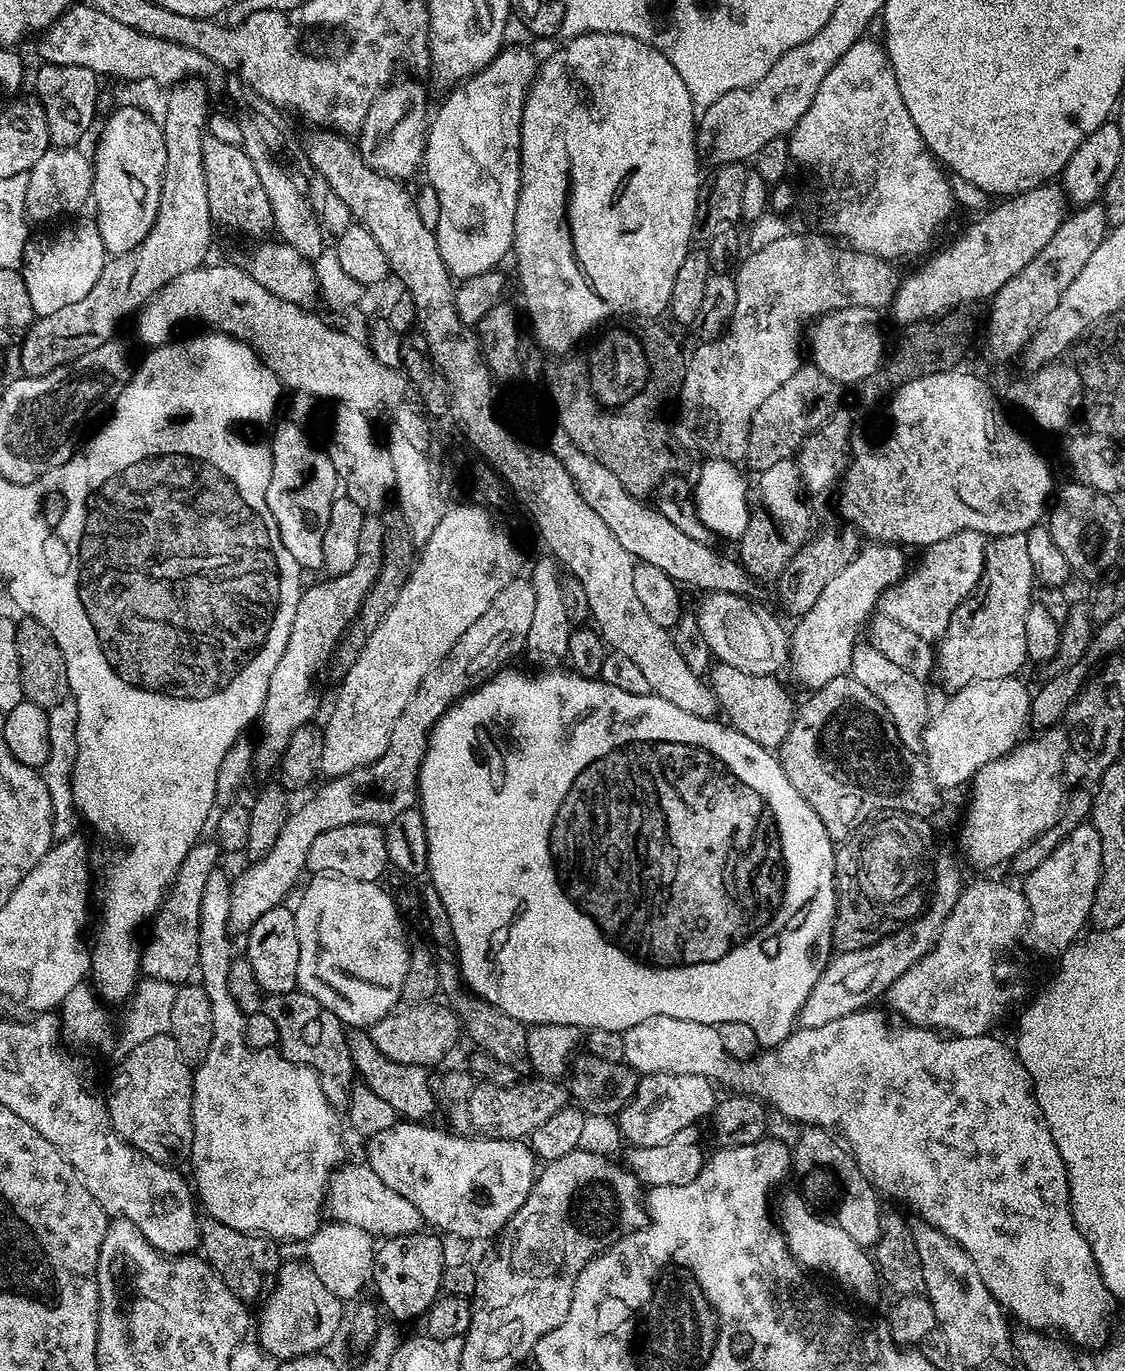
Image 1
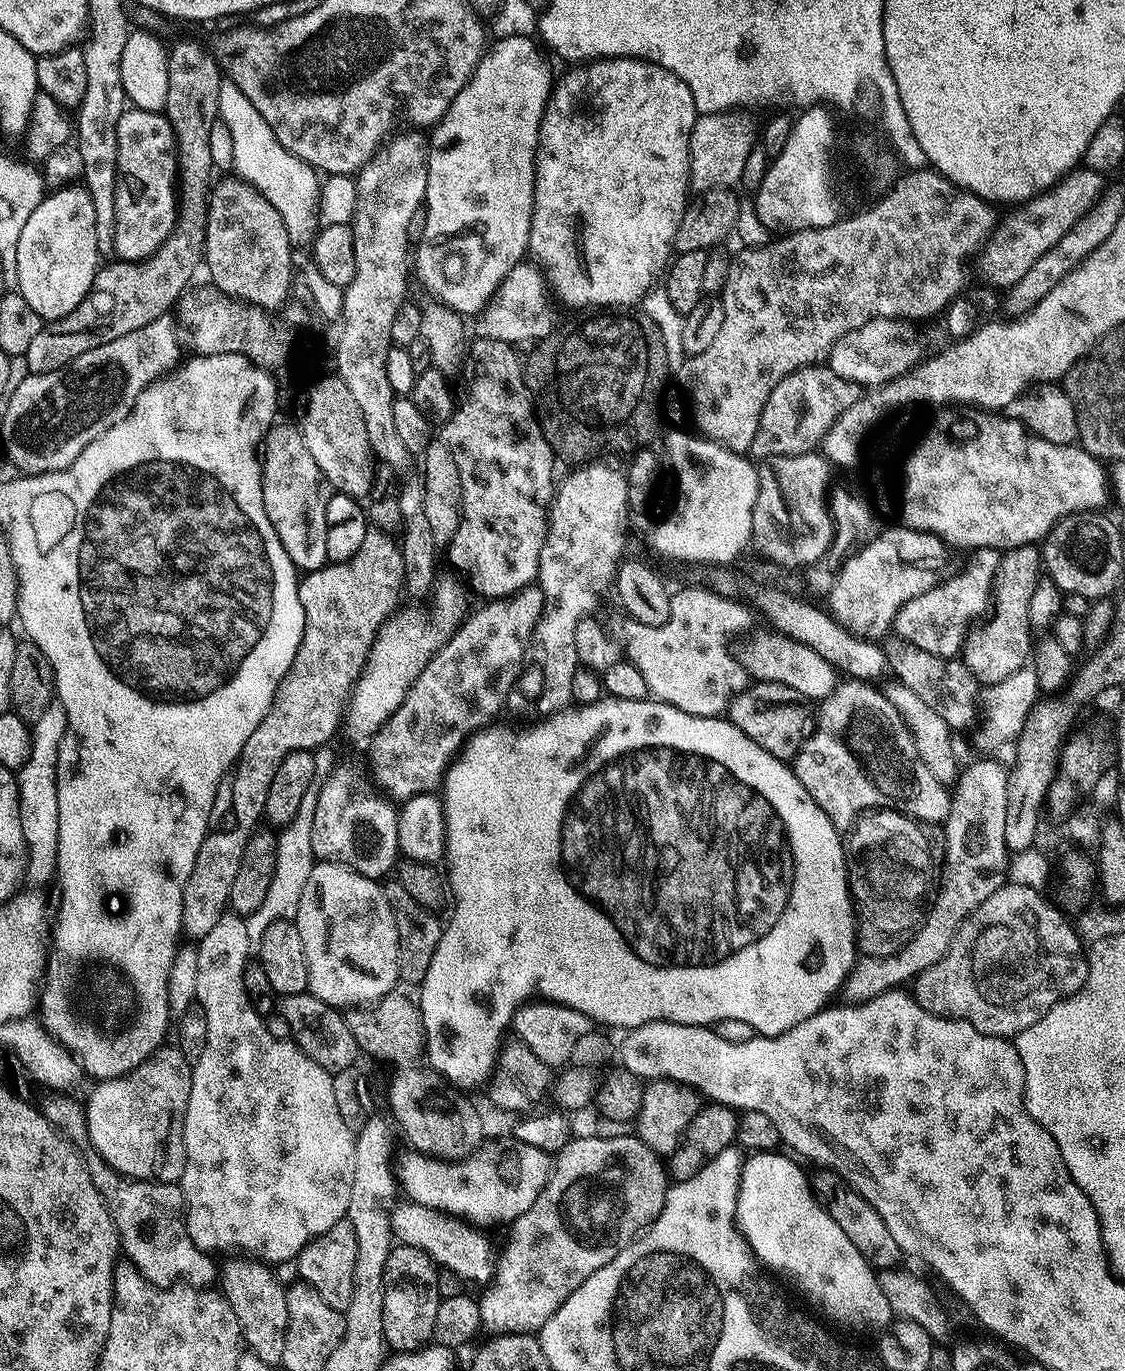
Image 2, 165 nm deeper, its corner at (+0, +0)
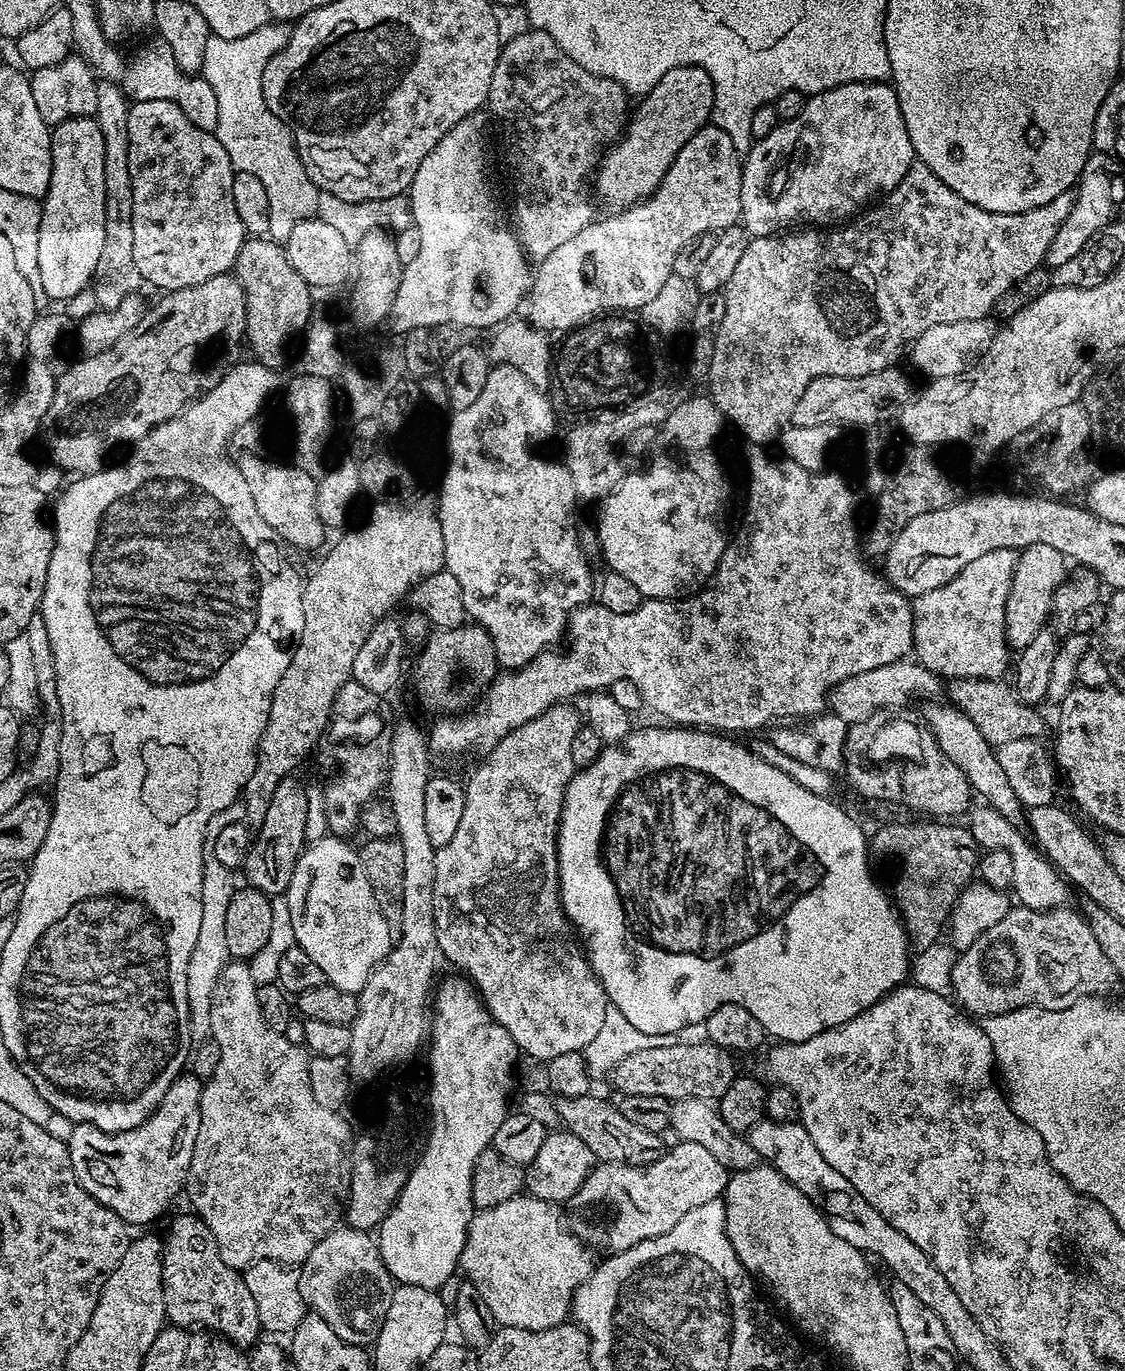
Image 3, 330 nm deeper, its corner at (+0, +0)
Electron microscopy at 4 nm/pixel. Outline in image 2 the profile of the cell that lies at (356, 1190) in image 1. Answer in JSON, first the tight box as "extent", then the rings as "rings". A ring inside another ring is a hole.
{"extent":[392,1203,497,1286],"rings":[[[397,1203],[392,1209],[392,1235],[406,1246],[414,1246],[431,1258],[432,1263],[450,1270],[462,1281],[484,1286],[493,1279],[497,1257],[492,1256],[492,1244],[488,1236],[475,1223],[449,1212],[439,1212],[421,1204]]]}

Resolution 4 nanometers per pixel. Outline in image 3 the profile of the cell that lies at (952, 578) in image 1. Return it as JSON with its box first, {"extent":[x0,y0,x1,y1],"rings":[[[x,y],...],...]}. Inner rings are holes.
{"extent":[911,548,1018,682],"rings":[[[1015,548],[990,550],[990,554],[982,554],[982,558],[970,562],[966,570],[962,570],[950,582],[938,586],[938,590],[930,590],[911,601],[912,621],[914,622],[912,647],[915,659],[920,665],[948,682],[953,680],[1000,680],[1007,668],[1009,671],[1010,649],[1006,614],[1008,613],[1008,595],[1012,579],[1016,577],[1017,563],[1018,552]]]}

